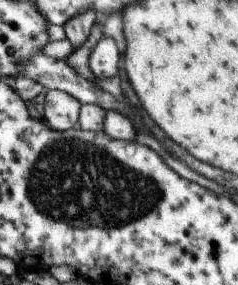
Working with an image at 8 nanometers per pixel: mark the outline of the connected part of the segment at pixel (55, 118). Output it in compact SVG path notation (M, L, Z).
M59 89L45 92L43 120L48 128L66 131L75 128L79 122L81 102L75 96Z

